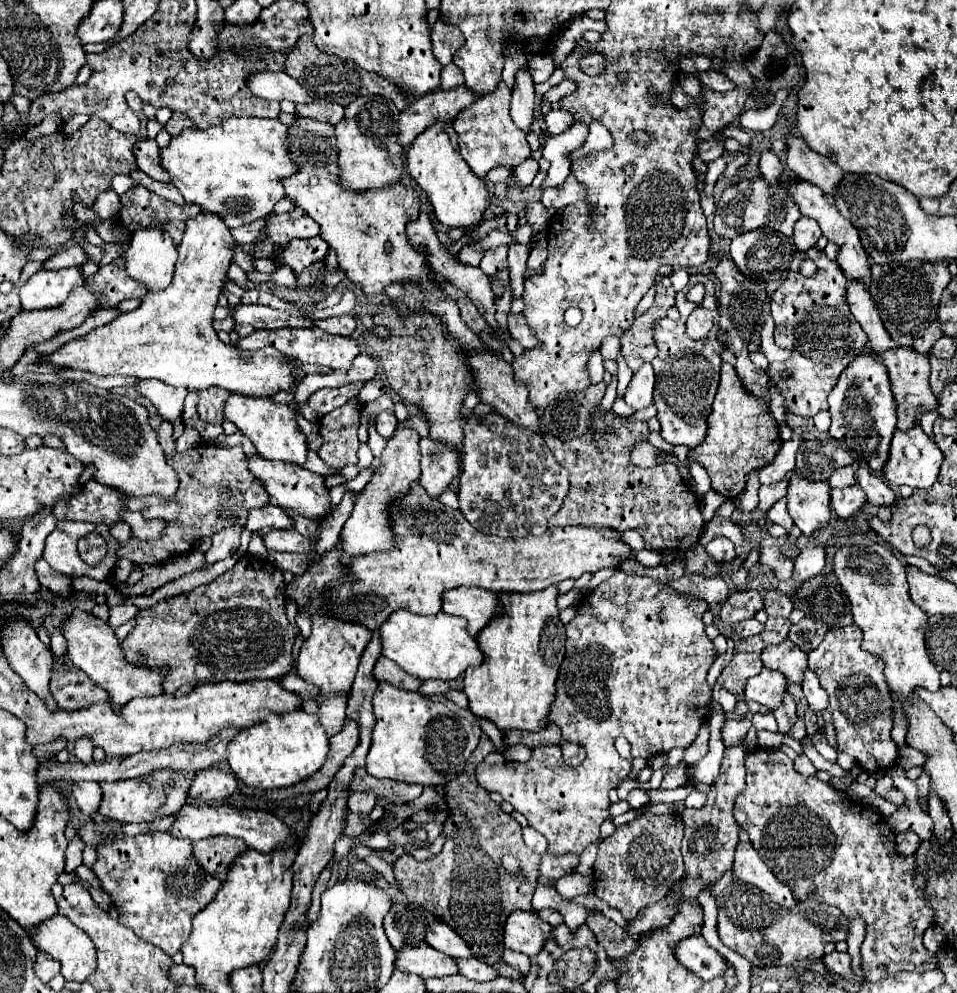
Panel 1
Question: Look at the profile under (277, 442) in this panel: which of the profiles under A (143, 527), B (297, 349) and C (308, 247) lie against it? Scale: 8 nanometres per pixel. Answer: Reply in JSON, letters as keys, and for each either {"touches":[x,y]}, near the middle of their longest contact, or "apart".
{"A":"apart","B":"apart","C":"apart"}

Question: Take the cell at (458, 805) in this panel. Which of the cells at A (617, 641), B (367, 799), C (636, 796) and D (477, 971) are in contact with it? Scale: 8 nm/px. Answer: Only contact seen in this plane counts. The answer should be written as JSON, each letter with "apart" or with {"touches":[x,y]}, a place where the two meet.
{"A":{"touches":[477,781]},"B":"apart","C":"apart","D":{"touches":[486,963]}}

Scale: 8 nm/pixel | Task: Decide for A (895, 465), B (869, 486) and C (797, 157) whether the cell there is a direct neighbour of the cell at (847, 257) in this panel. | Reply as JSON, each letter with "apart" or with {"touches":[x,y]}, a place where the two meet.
{"A":"apart","B":"apart","C":{"touches":[816,186]}}

